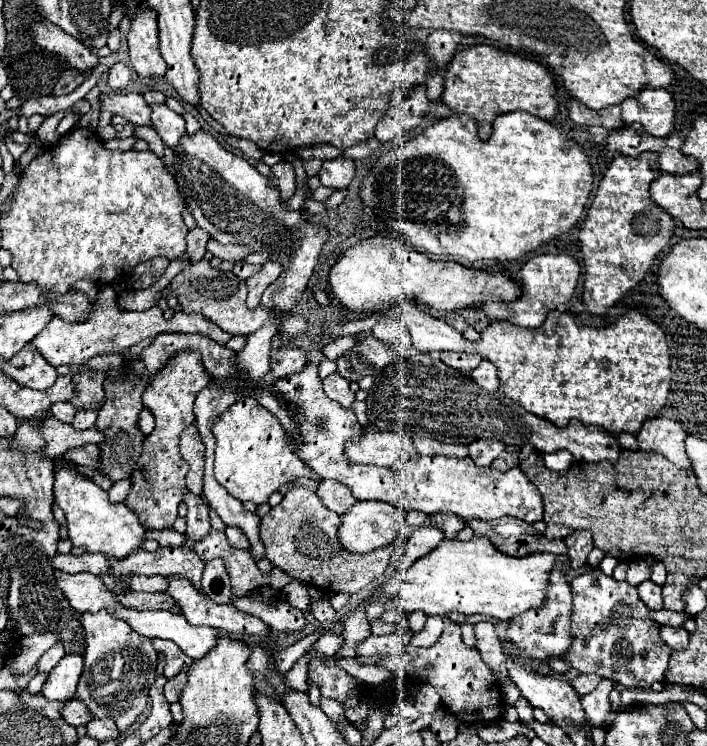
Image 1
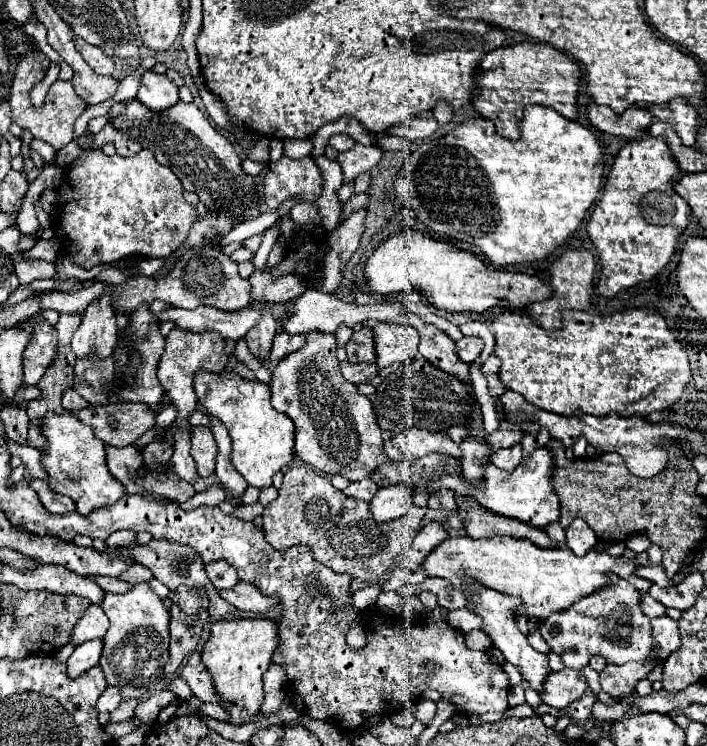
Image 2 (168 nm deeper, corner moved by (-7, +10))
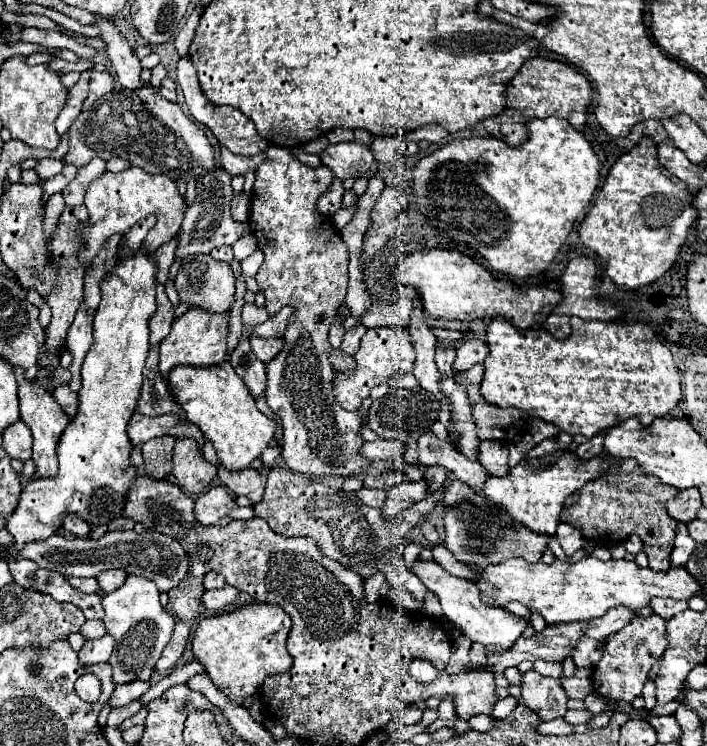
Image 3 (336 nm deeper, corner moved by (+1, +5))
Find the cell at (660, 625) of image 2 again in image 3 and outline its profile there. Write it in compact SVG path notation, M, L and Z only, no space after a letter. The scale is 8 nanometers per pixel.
M659 615L649 617L635 617L627 627L611 635L605 643L605 653L597 667L593 669L593 689L597 695L605 699L621 699L631 703L635 697L641 695L645 681L649 679L649 669L667 649L667 633L665 633L665 619Z

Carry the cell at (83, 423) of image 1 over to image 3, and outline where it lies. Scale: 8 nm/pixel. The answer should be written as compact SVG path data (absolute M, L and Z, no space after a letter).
M83 303L75 315L73 325L67 331L67 349L73 355L73 363L69 367L71 371L71 389L79 391L81 389L81 361L87 355L91 343L93 343L93 333L91 333L91 325L93 325L93 315L83 315Z

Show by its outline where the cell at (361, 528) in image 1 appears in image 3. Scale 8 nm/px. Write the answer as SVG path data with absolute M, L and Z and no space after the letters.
M423 479L421 481L401 481L399 485L387 491L387 499L381 507L381 515L383 517L399 515L405 507L425 499L425 491L427 491L427 483Z

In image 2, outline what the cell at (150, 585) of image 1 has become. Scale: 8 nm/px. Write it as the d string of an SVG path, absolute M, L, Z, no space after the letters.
M133 564L133 566L129 566L129 568L119 576L119 580L129 582L129 584L147 582L147 580L151 580L151 578L153 578L151 570L147 570L147 568L145 568L145 566L141 566L141 564Z

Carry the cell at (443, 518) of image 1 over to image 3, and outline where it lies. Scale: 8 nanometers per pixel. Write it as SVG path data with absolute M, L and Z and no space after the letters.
M439 465L429 467L429 469L425 471L425 477L423 477L423 479L425 479L427 485L429 485L427 495L435 495L435 493L443 487L443 483L445 483L445 479L447 479L447 469L445 469L445 467L439 467Z

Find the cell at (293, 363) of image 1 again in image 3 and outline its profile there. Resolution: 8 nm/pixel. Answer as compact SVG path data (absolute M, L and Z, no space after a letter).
M251 337L251 347L255 351L255 355L263 361L269 363L281 349L283 349L283 339L259 339L259 337Z

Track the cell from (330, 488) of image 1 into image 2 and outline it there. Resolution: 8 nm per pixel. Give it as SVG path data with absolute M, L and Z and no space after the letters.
M359 480L359 482L351 482L343 492L345 492L347 496L351 496L351 498L369 502L369 500L375 496L377 490L379 490L379 486L377 486L375 482L371 482L371 480Z

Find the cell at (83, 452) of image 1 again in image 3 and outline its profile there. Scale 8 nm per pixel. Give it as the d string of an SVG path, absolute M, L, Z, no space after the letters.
M135 477L131 483L131 489L127 491L127 501L125 501L125 509L123 513L127 517L131 517L137 523L143 523L147 529L153 531L161 531L165 535L183 535L185 527L189 527L191 521L195 521L193 515L193 497L187 495L177 483L173 483L171 479L163 479L163 481L153 481L149 477Z

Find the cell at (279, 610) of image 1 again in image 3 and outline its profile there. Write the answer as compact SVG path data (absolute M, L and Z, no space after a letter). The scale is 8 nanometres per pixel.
M225 585L223 589L217 589L217 591L205 591L203 595L203 605L207 605L207 609L211 611L221 611L223 607L235 603L239 591L231 585Z

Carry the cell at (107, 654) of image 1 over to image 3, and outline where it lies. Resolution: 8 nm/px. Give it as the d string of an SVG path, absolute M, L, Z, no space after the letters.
M131 575L123 587L105 595L101 603L105 609L103 623L107 627L107 633L115 639L115 647L109 659L109 665L113 667L113 681L151 681L155 663L161 657L163 647L169 643L175 627L175 619L159 603L159 591L155 583L145 577Z

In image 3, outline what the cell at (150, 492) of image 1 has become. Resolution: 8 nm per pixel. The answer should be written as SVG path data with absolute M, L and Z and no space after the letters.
M189 309L185 315L177 317L171 325L169 335L161 341L161 377L167 383L167 375L171 369L177 365L195 365L195 367L211 367L219 365L225 361L225 341L227 341L227 323L229 323L229 313L215 313L211 315L209 311L199 311L199 309Z

